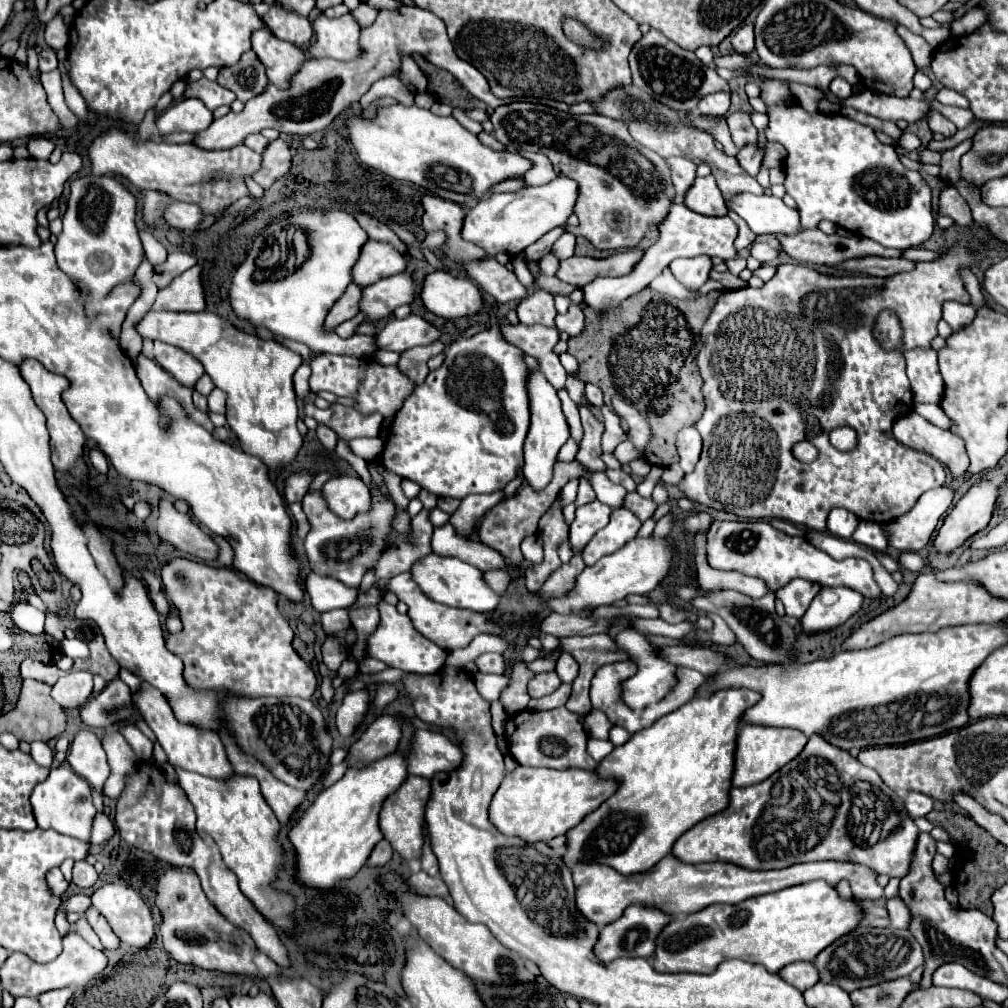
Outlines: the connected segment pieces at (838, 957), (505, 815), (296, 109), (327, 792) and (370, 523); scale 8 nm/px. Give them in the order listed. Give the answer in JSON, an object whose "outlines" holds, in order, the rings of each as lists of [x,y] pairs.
{"outlines":[[[[855,928],[849,936],[841,936],[841,940],[833,942],[813,960],[819,982],[835,984],[845,992],[853,992],[857,988],[881,984],[885,980],[895,980],[901,976],[909,976],[919,964],[923,964],[923,952],[917,940],[913,940],[911,932],[897,928]]],[[[517,766],[509,772],[489,806],[489,818],[499,832],[507,836],[521,836],[525,842],[551,840],[575,828],[587,814],[599,808],[619,786],[617,780],[599,778],[595,770],[549,770]]],[[[403,6],[399,10],[381,10],[377,20],[369,28],[361,30],[361,46],[363,46],[363,56],[351,62],[337,62],[333,58],[319,58],[319,60],[305,58],[299,72],[293,74],[289,88],[277,88],[275,84],[269,82],[267,88],[259,96],[251,98],[239,114],[229,112],[227,116],[213,120],[213,124],[207,130],[197,134],[195,144],[205,150],[221,150],[241,144],[245,136],[253,132],[261,132],[263,128],[277,128],[287,134],[313,134],[317,130],[323,130],[327,124],[333,122],[333,118],[345,112],[351,104],[359,102],[359,98],[371,88],[373,82],[377,82],[383,76],[399,72],[401,66],[399,52],[405,52],[409,56],[417,52],[425,56],[429,62],[433,62],[435,66],[449,70],[475,98],[483,100],[491,108],[514,101],[513,98],[499,99],[493,96],[485,76],[453,52],[443,20],[433,16],[429,10],[417,6]]],[[[393,752],[363,768],[349,768],[341,780],[321,790],[315,802],[301,814],[301,820],[289,832],[297,850],[299,880],[303,884],[313,888],[331,888],[337,880],[351,878],[359,872],[375,844],[383,840],[379,812],[383,802],[393,796],[409,776],[405,764],[405,754]]],[[[375,484],[375,494],[377,498],[373,498],[371,512],[361,514],[353,520],[341,520],[339,516],[329,512],[321,492],[305,494],[303,510],[311,522],[311,532],[305,538],[305,552],[307,552],[309,566],[315,574],[335,578],[345,586],[359,586],[365,570],[377,564],[377,560],[385,550],[385,536],[389,536],[389,532],[393,530],[391,518],[395,510],[393,504],[381,496],[377,484]]]]}

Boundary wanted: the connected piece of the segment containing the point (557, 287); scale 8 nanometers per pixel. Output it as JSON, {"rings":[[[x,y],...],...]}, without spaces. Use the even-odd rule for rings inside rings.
{"rings":[[[537,276],[537,280],[539,280],[539,284],[543,286],[543,290],[547,290],[547,292],[553,295],[569,295],[573,290],[579,288],[578,286],[565,284],[557,280],[555,276],[553,276],[553,278],[549,278],[549,276]]]}

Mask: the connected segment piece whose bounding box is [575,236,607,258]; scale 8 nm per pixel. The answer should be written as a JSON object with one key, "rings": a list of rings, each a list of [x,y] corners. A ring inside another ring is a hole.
{"rings":[[[583,236],[577,238],[577,256],[591,256],[591,258],[605,258],[605,252],[597,252],[597,248],[593,248],[593,244],[589,244],[589,240],[585,240]]]}

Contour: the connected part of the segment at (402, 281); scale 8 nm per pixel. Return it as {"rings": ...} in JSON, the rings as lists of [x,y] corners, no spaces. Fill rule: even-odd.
{"rings":[[[407,272],[387,276],[363,288],[361,312],[367,314],[367,320],[381,320],[389,316],[397,306],[411,304],[415,298],[415,288],[415,278]]]}

